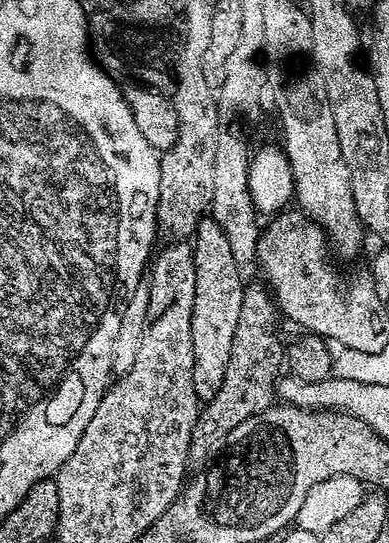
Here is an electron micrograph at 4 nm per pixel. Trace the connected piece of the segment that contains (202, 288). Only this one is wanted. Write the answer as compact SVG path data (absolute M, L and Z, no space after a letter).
M203 216L192 235L194 267L196 268L196 296L192 299L192 388L196 388L199 403L212 400L223 383L231 355L232 338L244 301L244 281L240 263L232 256L232 244L212 216Z

